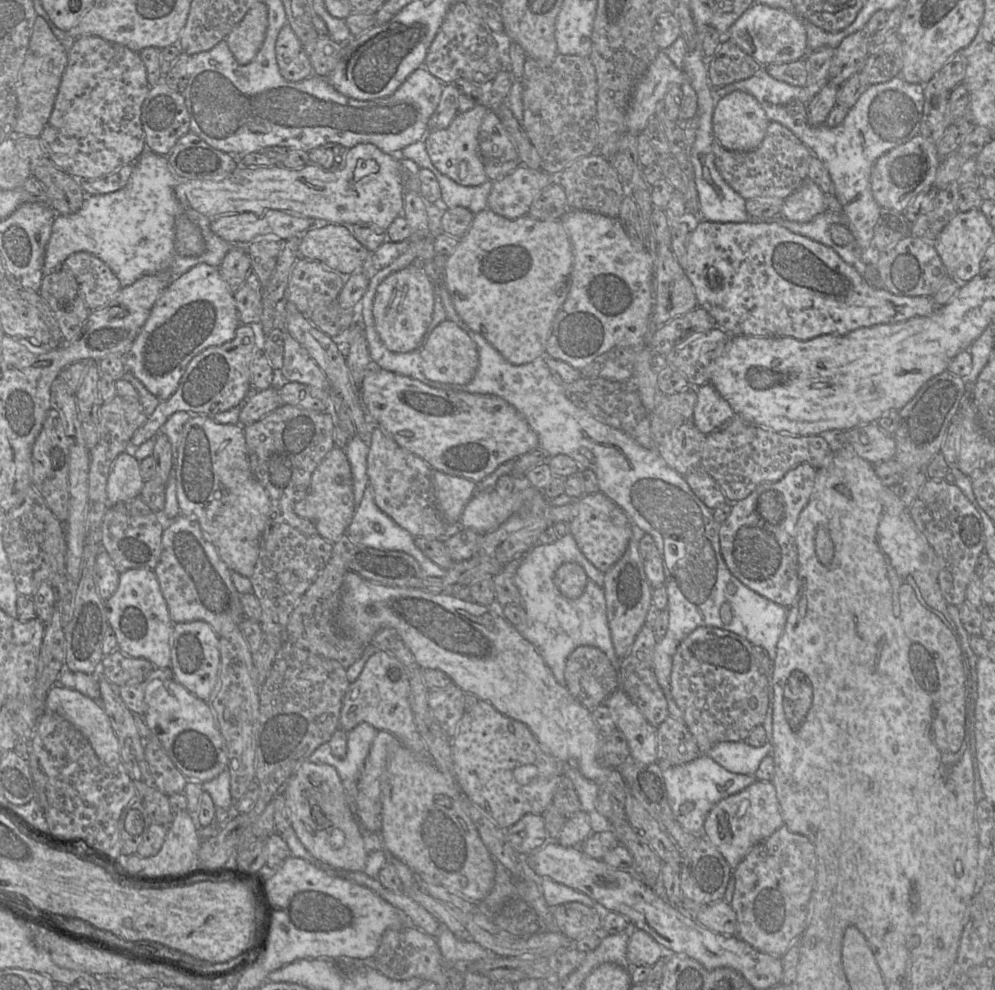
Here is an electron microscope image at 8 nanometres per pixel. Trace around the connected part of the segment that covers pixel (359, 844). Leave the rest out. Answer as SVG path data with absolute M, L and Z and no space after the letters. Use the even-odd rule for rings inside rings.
M308 760L302 762L282 792L289 810L291 827L313 857L338 869L364 870L368 854L364 848L361 826L333 766Z

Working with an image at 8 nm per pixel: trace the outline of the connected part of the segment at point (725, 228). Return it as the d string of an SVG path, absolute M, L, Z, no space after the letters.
M700 221L689 235L686 268L684 268L684 271L693 286L699 307L705 309L715 319L717 327L720 327L730 335L787 336L799 340L810 340L820 335L845 335L862 327L891 324L906 321L917 316L928 316L938 307L933 298L929 296L900 296L891 293L885 288L871 286L857 268L844 262L830 247L807 237L794 234L779 224L770 221L749 221L745 223Z

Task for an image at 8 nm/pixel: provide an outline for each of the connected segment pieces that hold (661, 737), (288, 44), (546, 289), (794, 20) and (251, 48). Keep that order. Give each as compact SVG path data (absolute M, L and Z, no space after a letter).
M670 715L656 727L657 764L664 770L693 761L701 755L697 743L685 725Z
M289 23L282 27L277 37L276 59L287 81L299 82L313 75L309 57Z
M485 209L474 215L472 224L466 234L459 239L455 251L447 257L445 265L445 286L451 296L455 311L462 321L474 332L485 338L505 360L513 365L530 363L537 358L546 357L546 343L552 329L555 316L563 305L571 285L573 251L570 239L560 220L537 220L529 215L517 219L508 219Z
M754 3L730 27L728 34L722 37L728 37L762 66L794 62L807 55L807 35L802 20L795 13L764 4Z
M259 2L247 11L243 19L228 34L226 37L228 47L240 65L246 65L255 58L264 42L267 26L268 8L264 2Z

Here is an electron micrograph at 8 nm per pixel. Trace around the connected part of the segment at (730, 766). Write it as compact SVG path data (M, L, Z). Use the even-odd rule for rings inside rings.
M723 741L713 745L707 755L730 772L754 775L762 759L771 752L772 744L768 741L760 747L753 747L745 741Z

